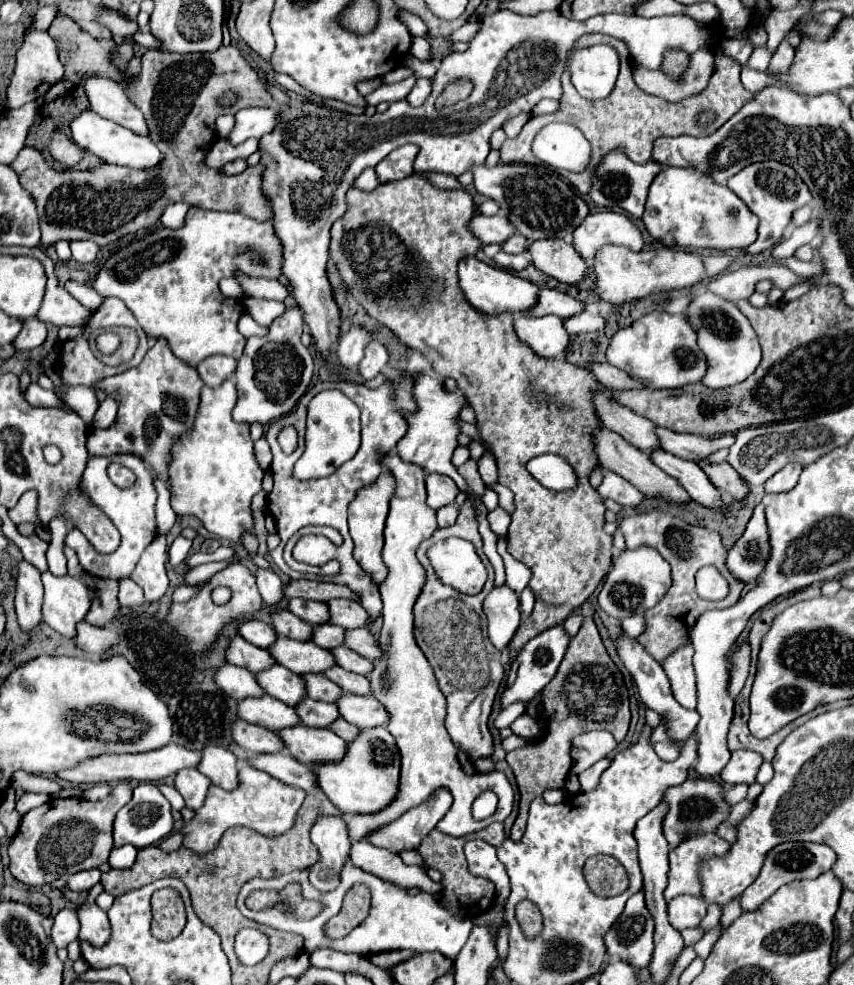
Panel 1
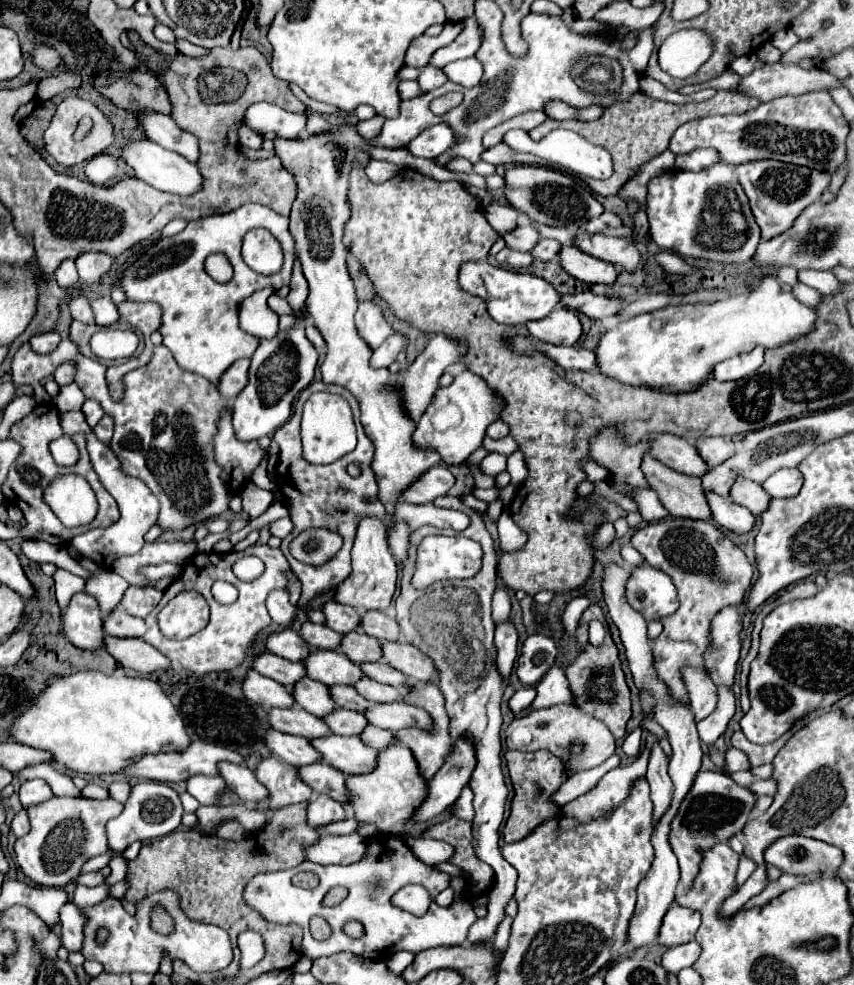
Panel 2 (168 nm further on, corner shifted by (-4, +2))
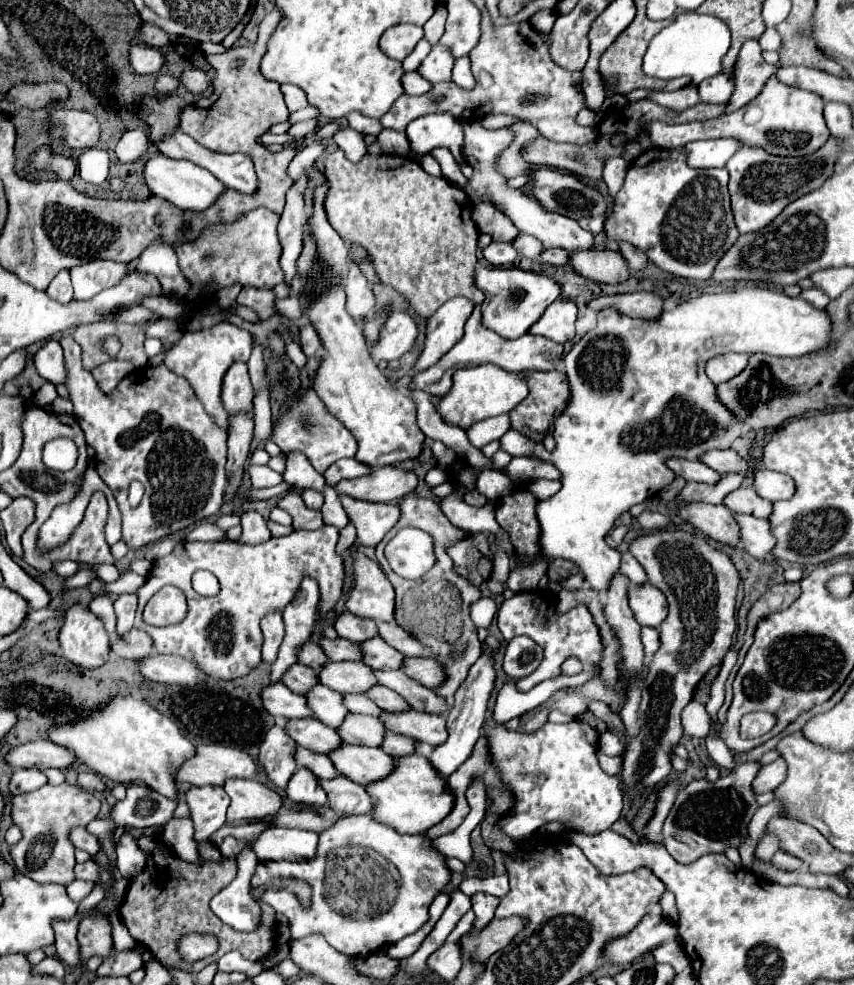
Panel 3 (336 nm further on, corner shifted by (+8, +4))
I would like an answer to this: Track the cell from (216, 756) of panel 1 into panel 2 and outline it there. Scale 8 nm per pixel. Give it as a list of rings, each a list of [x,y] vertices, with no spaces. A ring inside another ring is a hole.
[[[220,761],[218,763],[218,771],[222,775],[222,779],[226,781],[226,785],[238,793],[238,797],[244,803],[256,803],[264,797],[268,797],[268,789],[264,789],[264,785],[260,785],[254,777],[254,773],[244,767],[244,765],[236,765],[230,761]]]

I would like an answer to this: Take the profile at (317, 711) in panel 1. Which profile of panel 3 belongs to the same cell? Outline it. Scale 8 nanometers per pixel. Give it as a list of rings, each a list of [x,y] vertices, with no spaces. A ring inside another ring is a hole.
[[[350,713],[348,719],[344,719],[338,731],[346,743],[368,745],[368,747],[380,747],[386,735],[382,719],[368,715],[354,715],[354,713]]]

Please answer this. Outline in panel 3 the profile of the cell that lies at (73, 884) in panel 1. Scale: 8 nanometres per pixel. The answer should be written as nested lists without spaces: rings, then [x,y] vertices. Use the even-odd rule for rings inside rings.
[[[88,859],[86,863],[76,863],[76,867],[74,867],[74,875],[76,875],[76,879],[98,883],[98,881],[100,881],[98,861],[96,861],[96,859]]]

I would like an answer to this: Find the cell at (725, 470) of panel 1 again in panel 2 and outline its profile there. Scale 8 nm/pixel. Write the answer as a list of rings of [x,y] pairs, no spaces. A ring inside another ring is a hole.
[[[738,477],[734,481],[730,489],[730,497],[734,503],[750,509],[754,515],[760,515],[768,507],[768,501],[770,501],[770,495],[762,489],[762,485],[744,477]]]

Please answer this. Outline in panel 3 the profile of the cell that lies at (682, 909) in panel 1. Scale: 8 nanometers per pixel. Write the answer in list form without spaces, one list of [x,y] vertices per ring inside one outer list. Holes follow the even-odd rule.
[[[646,915],[628,935],[610,939],[602,949],[602,961],[624,965],[640,957],[642,953],[666,943],[674,941],[678,935],[678,927],[664,919],[662,915]]]

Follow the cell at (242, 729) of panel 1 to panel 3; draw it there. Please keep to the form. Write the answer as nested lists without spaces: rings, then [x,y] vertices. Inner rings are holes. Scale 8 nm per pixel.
[[[298,747],[296,751],[296,763],[308,767],[318,779],[334,779],[340,775],[328,755],[316,755],[312,751],[304,751],[302,747]]]

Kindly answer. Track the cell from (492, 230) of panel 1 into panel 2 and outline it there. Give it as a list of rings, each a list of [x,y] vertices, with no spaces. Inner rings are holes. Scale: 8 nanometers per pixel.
[[[522,223],[516,229],[508,231],[502,235],[506,241],[506,247],[516,249],[516,251],[530,251],[532,245],[538,241],[538,231],[530,223]]]

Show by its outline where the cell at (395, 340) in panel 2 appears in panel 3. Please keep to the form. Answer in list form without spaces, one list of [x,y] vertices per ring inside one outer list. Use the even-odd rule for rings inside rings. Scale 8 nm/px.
[[[396,311],[390,315],[388,323],[384,325],[380,343],[376,343],[376,347],[372,347],[370,355],[378,361],[380,359],[384,359],[384,361],[398,359],[412,349],[416,337],[418,337],[418,325],[412,319],[412,315],[408,311]]]

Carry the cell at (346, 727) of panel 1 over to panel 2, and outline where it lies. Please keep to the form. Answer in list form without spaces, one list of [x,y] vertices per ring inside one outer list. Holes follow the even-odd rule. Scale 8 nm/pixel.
[[[366,725],[364,731],[360,733],[360,739],[364,745],[368,747],[374,747],[374,749],[382,749],[384,745],[390,745],[394,741],[392,733],[390,731],[384,731],[384,729],[378,729],[374,725]]]

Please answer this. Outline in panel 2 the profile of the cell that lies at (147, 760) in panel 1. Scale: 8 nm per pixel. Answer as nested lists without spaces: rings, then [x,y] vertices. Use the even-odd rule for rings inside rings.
[[[192,741],[188,745],[188,749],[184,751],[172,751],[172,753],[152,753],[152,755],[144,755],[140,761],[130,763],[126,769],[122,769],[118,775],[126,777],[126,779],[152,779],[152,781],[168,781],[168,783],[178,783],[178,781],[186,781],[192,775],[216,775],[216,763],[218,761],[232,761],[232,763],[242,763],[242,757],[236,751],[224,749],[222,745],[212,745],[212,743],[204,743],[204,741]]]

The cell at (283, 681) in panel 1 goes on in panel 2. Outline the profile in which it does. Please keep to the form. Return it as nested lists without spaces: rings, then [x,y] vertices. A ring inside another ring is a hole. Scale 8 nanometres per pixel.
[[[304,677],[296,685],[292,685],[292,697],[302,709],[316,717],[324,717],[334,709],[328,687],[324,683],[312,681],[310,677]]]

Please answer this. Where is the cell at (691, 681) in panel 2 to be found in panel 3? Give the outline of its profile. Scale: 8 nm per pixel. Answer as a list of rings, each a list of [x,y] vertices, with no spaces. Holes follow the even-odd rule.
[[[696,701],[688,703],[688,707],[682,711],[682,723],[684,723],[686,735],[690,735],[690,737],[706,737],[712,729],[706,707]]]

